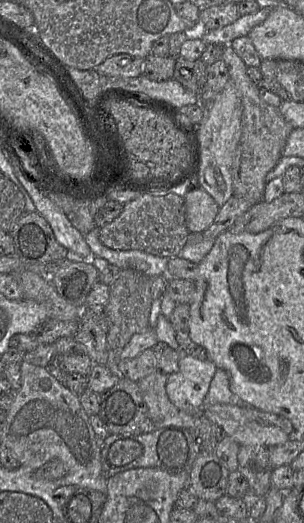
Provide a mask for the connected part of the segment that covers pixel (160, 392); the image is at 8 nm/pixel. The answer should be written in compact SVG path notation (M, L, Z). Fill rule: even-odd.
M155 371L138 381L150 418L155 429L180 427L190 429L194 415L178 409L168 398L166 383L168 375Z

